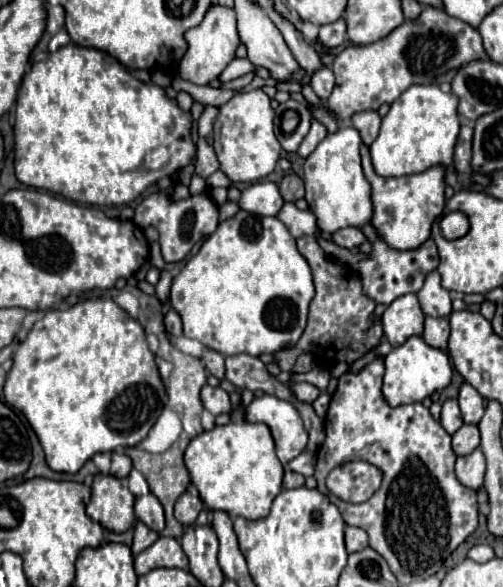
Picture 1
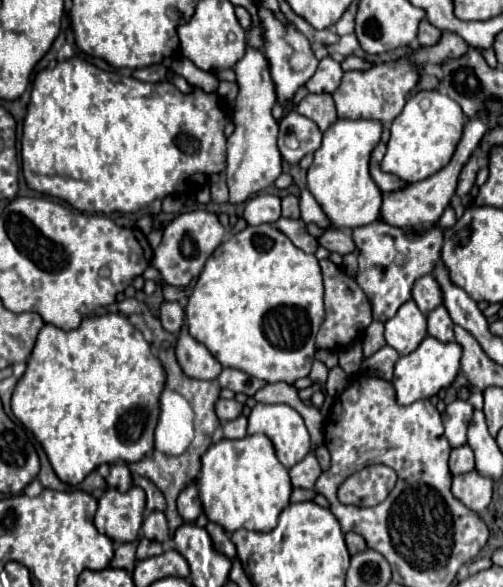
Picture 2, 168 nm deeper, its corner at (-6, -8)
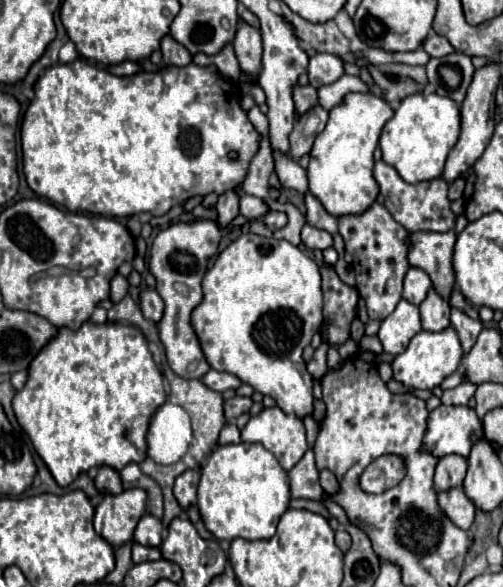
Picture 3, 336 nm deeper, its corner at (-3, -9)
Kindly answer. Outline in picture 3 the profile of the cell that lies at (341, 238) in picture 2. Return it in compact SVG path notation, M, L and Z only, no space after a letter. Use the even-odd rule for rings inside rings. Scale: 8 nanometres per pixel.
M304 224L300 238L302 238L302 244L310 250L324 250L332 246L332 236L326 230L318 230L310 224Z

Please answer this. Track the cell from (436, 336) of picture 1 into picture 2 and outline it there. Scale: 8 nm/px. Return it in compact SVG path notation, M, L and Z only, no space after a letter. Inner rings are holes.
M441 305L437 309L433 309L429 315L427 315L427 323L429 323L429 329L427 333L435 339L439 339L441 343L451 343L453 341L453 321L447 313L447 309Z

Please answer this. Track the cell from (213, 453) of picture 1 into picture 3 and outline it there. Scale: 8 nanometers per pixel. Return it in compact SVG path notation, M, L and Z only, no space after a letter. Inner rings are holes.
M226 444L218 446L206 464L200 468L202 478L198 486L198 512L202 516L202 522L208 532L214 534L218 540L228 540L232 542L234 538L244 538L244 540L268 540L276 532L276 524L280 516L288 510L290 502L290 486L288 486L288 474L282 470L278 460L268 452L262 444Z

